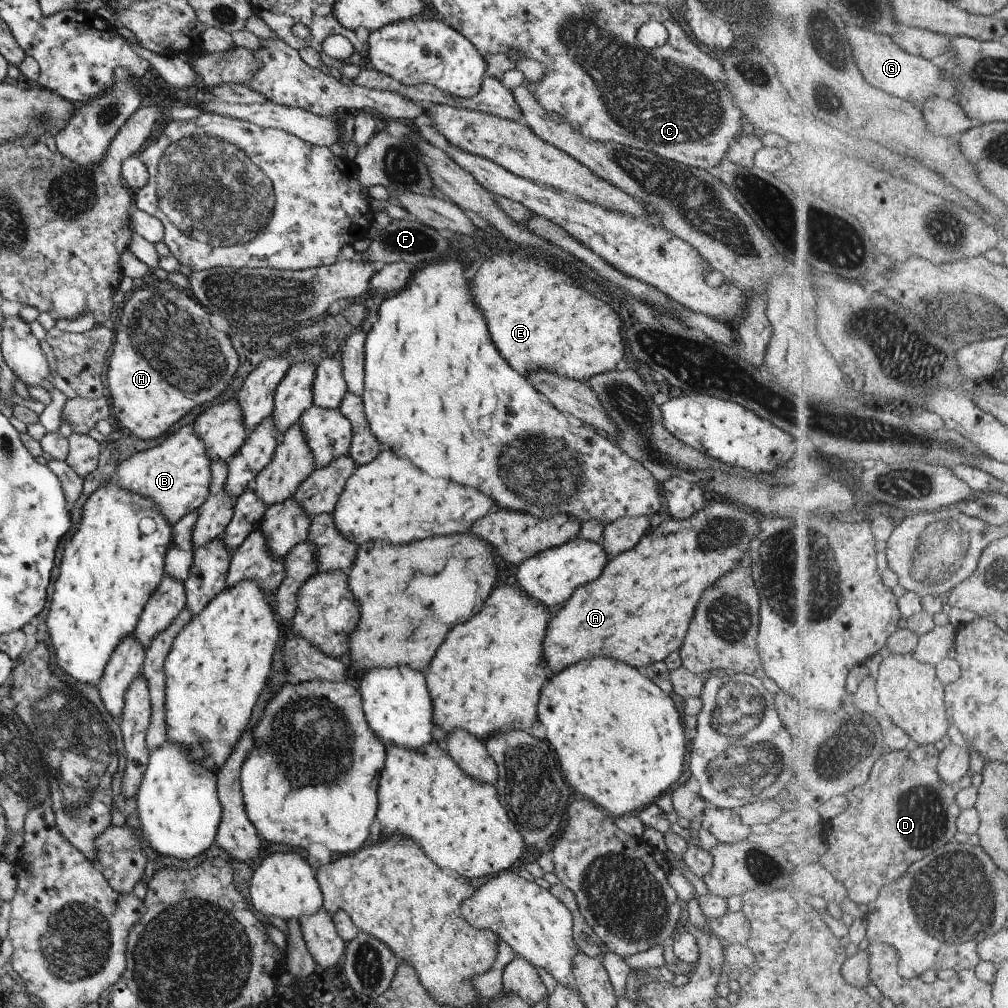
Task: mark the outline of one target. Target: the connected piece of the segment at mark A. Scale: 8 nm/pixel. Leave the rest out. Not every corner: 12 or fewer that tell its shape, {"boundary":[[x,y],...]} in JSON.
{"boundary":[[705,502],[650,527],[553,610],[551,672],[682,645],[737,568],[753,512]]}

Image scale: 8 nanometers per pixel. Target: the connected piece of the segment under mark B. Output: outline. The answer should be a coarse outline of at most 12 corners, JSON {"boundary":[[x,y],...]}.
{"boundary":[[192,424],[118,464],[115,484],[171,526],[205,500],[210,458]]}

